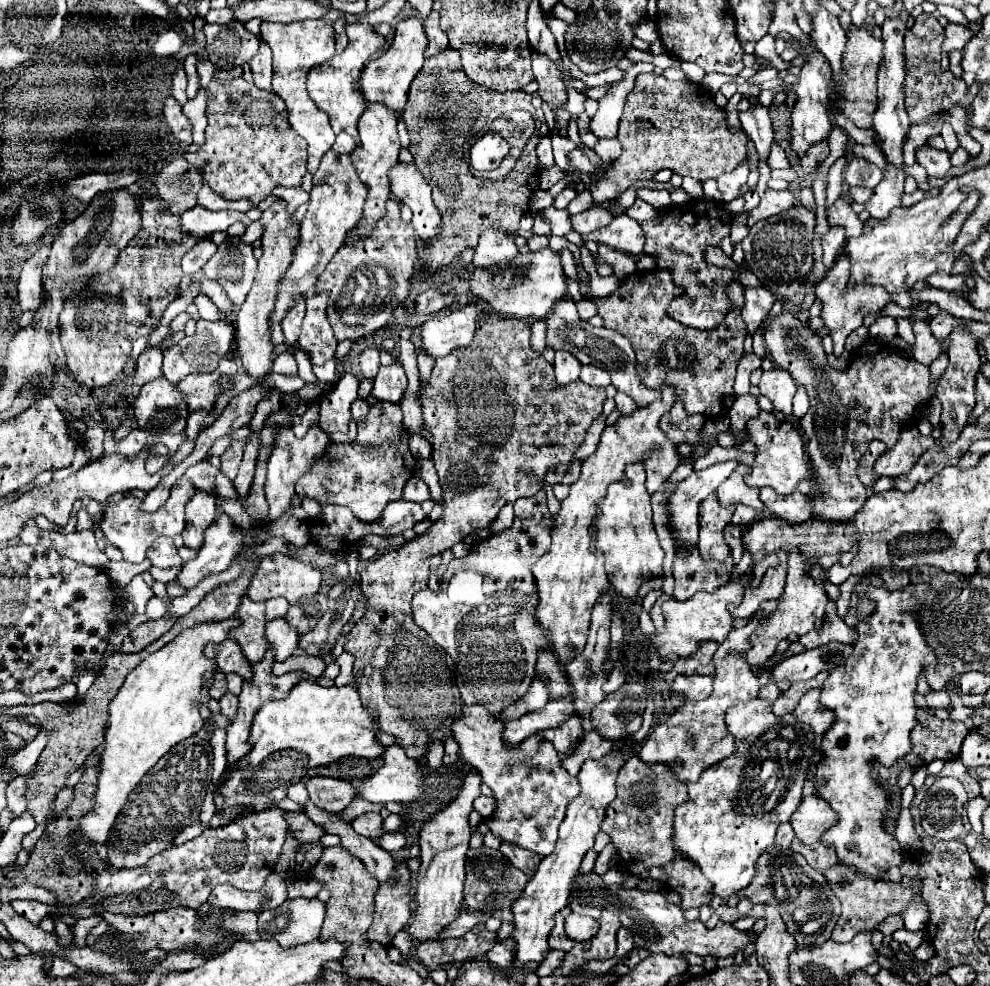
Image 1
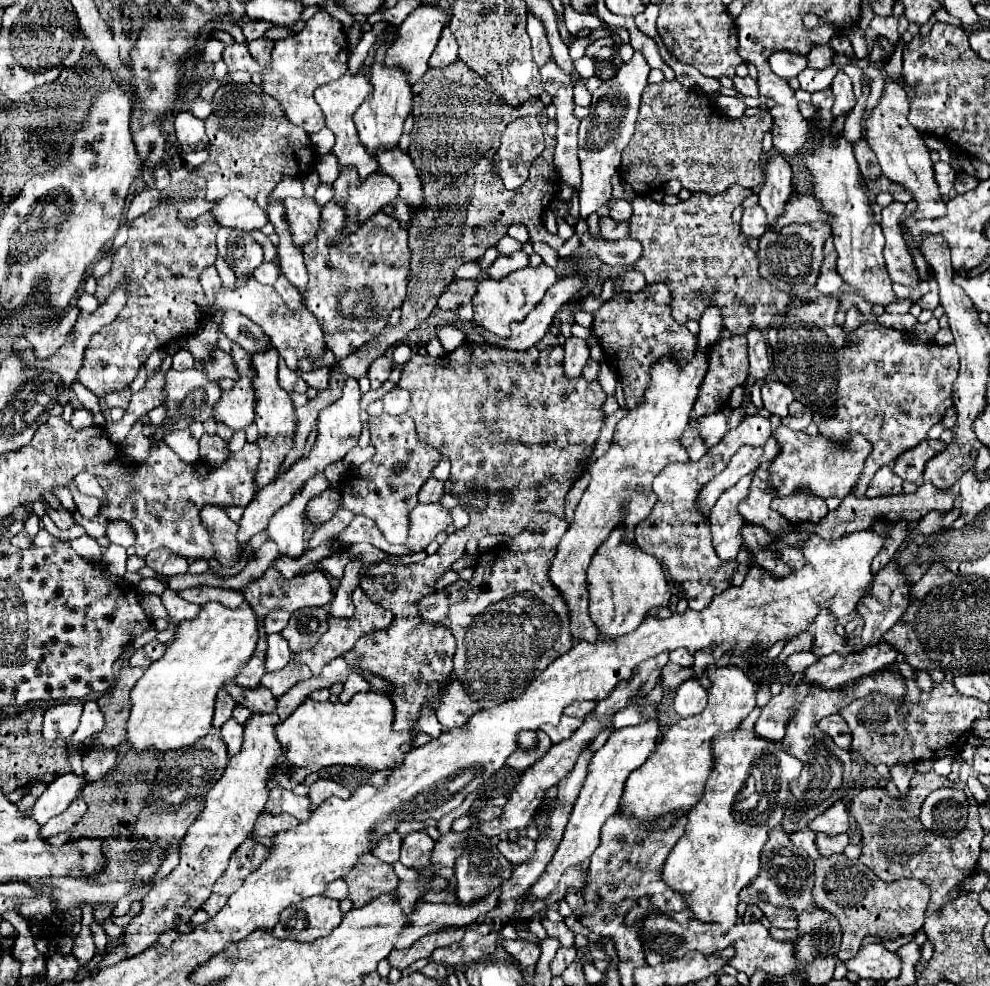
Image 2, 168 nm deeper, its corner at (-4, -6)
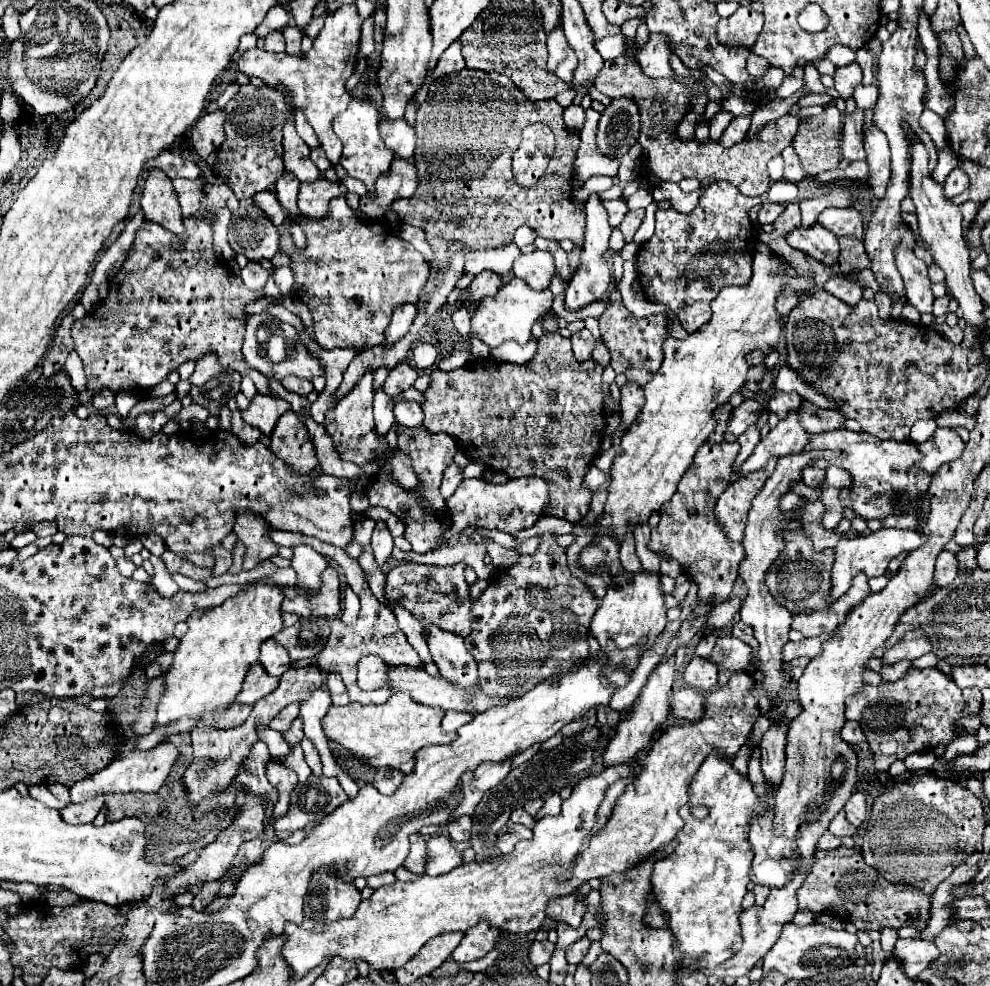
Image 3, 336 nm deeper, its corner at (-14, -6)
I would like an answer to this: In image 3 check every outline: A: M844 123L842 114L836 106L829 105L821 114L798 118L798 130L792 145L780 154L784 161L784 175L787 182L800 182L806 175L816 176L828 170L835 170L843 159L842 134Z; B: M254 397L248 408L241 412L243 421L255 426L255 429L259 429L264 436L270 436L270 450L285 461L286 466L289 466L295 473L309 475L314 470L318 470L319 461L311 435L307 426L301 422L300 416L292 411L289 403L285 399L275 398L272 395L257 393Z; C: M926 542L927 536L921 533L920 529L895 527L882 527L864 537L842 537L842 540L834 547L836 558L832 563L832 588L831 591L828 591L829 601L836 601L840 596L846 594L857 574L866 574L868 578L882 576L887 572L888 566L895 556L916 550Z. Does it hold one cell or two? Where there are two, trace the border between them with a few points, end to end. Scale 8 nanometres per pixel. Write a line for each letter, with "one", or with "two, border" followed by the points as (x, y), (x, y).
A: two, border (792, 145), (792, 150), (797, 155), (799, 164), (806, 174)
B: two, border (291, 411), (288, 410), (275, 423), (270, 435)
C: one

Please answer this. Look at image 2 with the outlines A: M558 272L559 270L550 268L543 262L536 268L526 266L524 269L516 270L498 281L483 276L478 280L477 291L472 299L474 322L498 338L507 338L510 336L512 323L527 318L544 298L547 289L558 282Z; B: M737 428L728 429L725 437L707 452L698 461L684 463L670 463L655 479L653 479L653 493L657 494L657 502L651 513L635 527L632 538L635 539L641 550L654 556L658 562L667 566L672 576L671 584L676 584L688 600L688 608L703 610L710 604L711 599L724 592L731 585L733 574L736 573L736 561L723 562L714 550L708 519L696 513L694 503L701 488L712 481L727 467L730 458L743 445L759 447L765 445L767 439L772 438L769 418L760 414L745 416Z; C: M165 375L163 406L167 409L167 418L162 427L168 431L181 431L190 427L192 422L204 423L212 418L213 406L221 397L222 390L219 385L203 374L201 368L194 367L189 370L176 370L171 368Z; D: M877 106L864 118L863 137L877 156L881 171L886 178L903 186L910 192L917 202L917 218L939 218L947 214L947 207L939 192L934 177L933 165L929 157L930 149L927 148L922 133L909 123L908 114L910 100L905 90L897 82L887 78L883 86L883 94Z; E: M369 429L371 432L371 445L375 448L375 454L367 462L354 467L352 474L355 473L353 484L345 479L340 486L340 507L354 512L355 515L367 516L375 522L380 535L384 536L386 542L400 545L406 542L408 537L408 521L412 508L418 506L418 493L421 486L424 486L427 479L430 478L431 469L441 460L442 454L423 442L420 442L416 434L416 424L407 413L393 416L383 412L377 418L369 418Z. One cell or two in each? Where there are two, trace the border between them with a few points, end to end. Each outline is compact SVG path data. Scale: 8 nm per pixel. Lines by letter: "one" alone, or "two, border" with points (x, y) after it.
A: one
B: one
C: one
D: one
E: one

